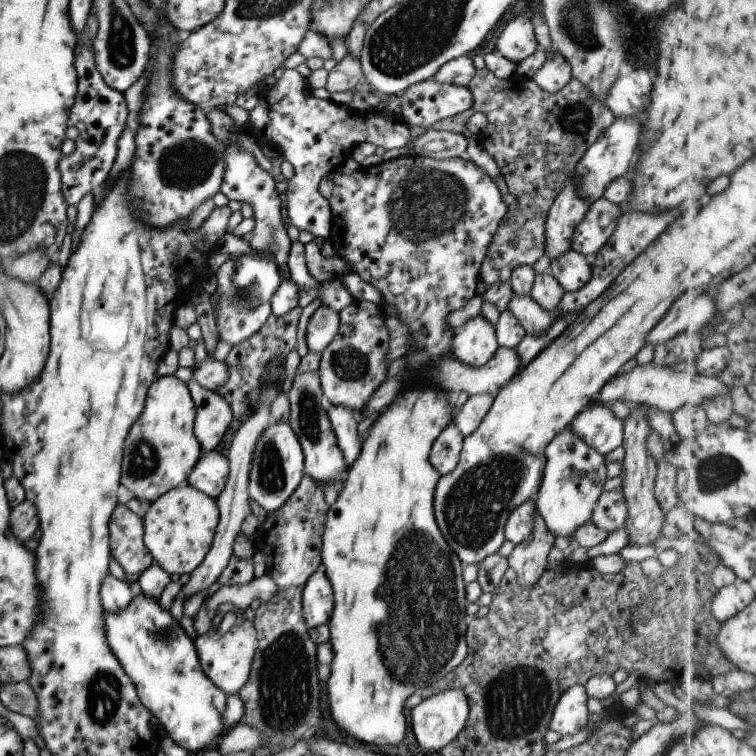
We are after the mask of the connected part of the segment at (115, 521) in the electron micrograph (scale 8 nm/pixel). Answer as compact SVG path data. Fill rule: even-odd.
M124 503L116 504L110 518L112 558L122 566L127 579L135 579L154 563L143 541L143 518Z

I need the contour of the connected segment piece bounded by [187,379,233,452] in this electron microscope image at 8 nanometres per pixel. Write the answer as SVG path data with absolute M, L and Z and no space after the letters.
M194 379L187 382L196 405L194 434L204 452L212 452L226 434L233 412L230 405L218 392L204 388Z

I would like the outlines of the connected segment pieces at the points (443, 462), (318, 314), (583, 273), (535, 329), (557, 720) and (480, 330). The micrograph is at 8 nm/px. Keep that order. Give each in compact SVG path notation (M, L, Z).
M453 423L448 424L434 441L430 451L430 462L439 474L450 474L458 464L464 437Z
M322 304L311 316L306 328L305 340L309 352L321 354L330 346L338 332L339 324L339 313Z
M572 249L562 258L558 256L556 260L551 260L548 270L565 292L576 292L584 288L593 273L590 259Z
M512 294L507 308L524 327L527 334L538 334L538 332L542 334L554 322L553 313L542 310L542 307L531 297L531 294L524 294L524 296Z
M571 686L555 703L549 729L563 737L574 736L587 727L590 714L584 686Z
M483 315L454 331L452 356L470 368L484 366L499 349L494 326Z

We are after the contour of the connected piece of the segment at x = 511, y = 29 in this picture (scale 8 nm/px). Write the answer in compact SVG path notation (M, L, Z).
M529 14L516 16L514 20L510 20L502 28L496 46L498 52L516 66L520 62L528 61L528 58L540 48L536 42Z

